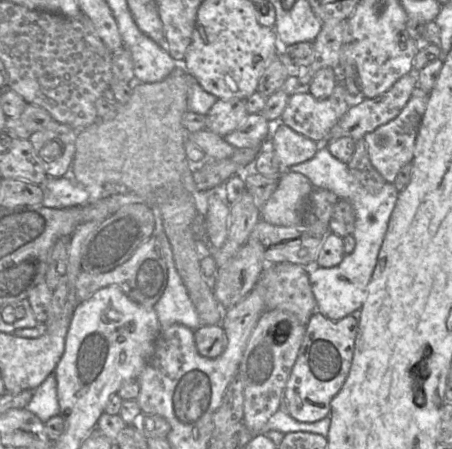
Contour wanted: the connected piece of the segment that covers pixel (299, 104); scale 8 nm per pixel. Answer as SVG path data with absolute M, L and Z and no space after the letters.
M337 81L331 95L326 99L317 99L308 91L295 91L290 94L289 101L285 107L280 122L293 129L295 132L310 138L320 144L327 145L326 138L331 128L338 123L352 104L352 99L362 97L351 97L343 83Z

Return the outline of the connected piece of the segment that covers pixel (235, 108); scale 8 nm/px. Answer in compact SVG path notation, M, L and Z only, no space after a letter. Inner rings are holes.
M217 99L206 114L205 129L224 137L238 129L248 114L246 99Z

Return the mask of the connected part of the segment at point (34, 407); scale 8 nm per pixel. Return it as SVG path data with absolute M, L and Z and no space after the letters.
M50 374L34 390L26 409L37 416L43 423L46 423L53 416L60 414L57 398L57 381L54 374Z

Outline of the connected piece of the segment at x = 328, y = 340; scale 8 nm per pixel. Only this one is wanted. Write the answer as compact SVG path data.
M317 310L313 312L282 394L282 407L292 418L312 423L329 416L331 400L348 376L357 333L358 320L352 315L331 320Z

